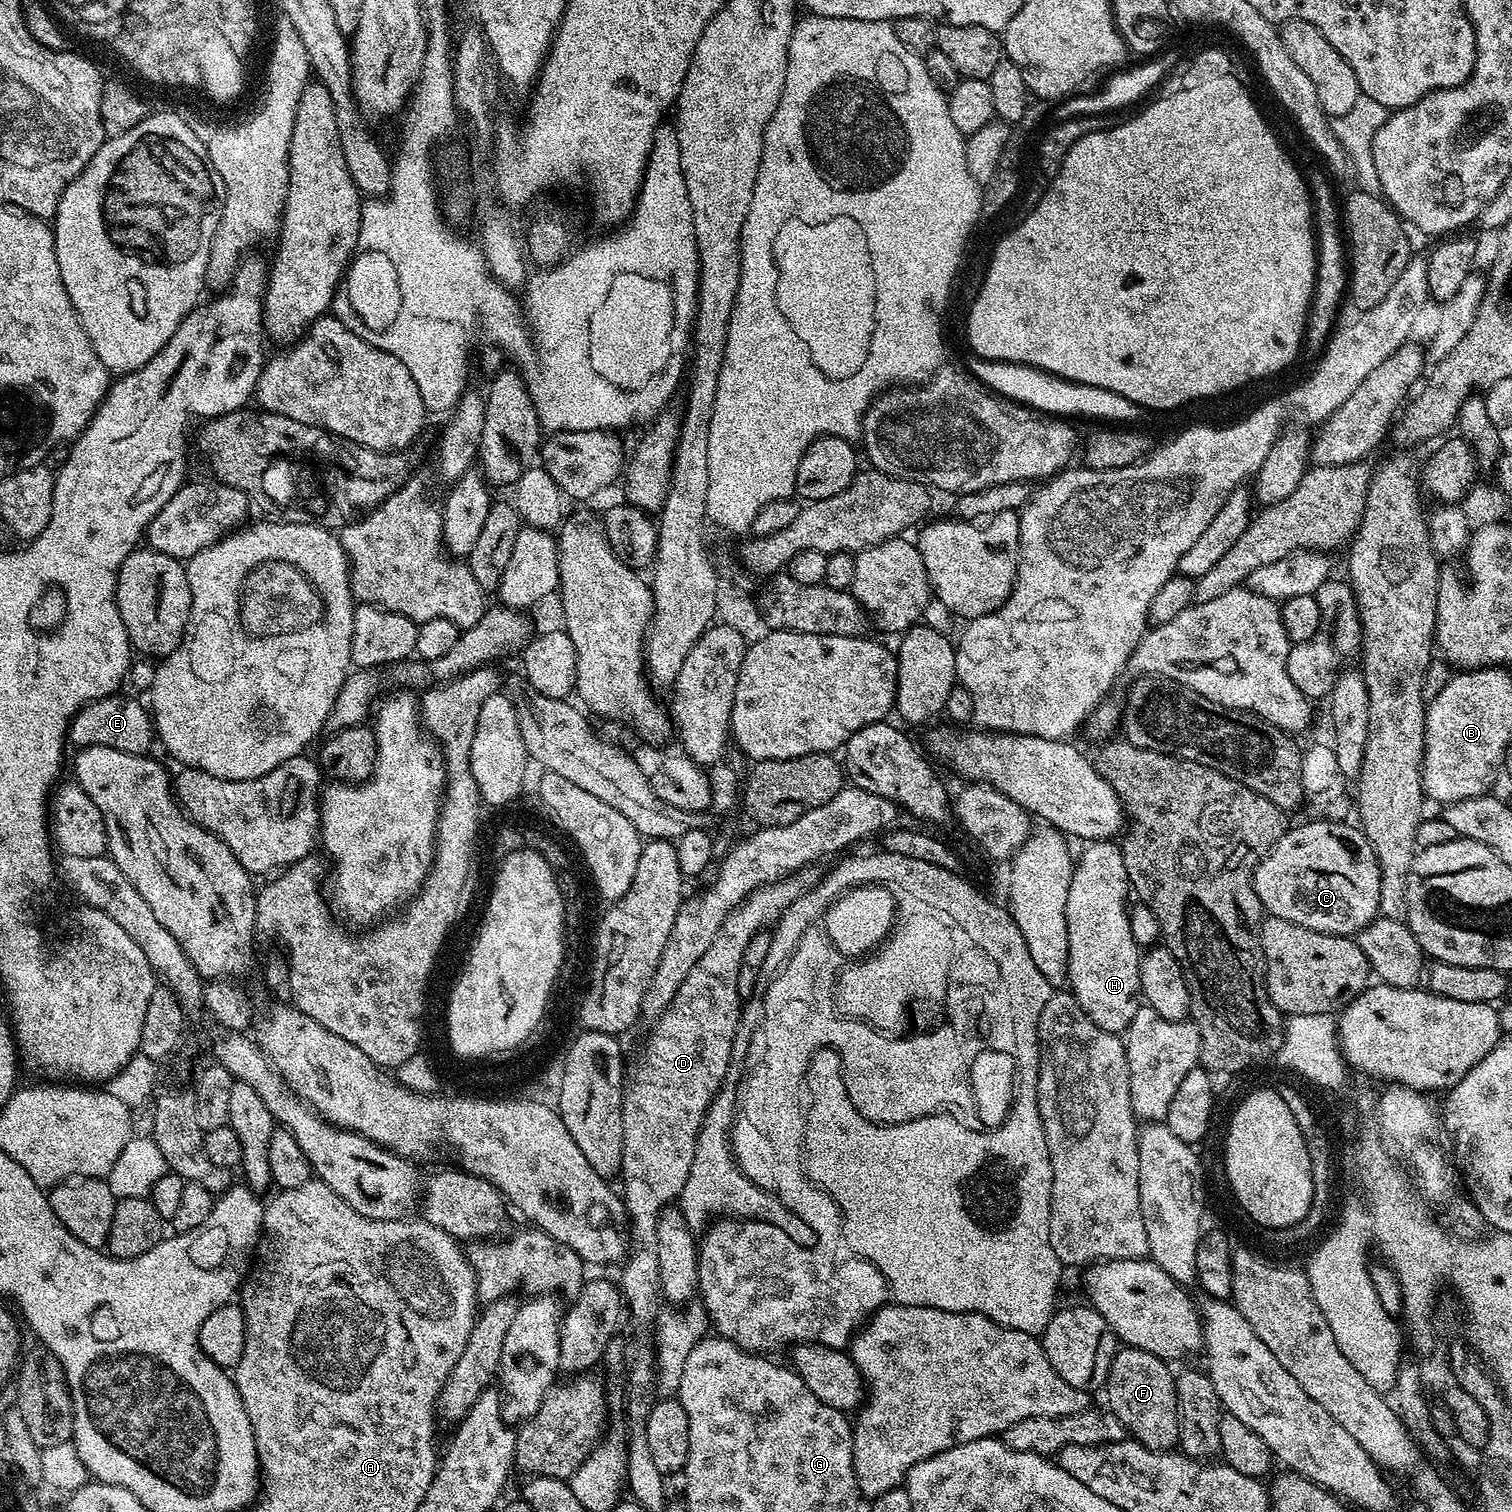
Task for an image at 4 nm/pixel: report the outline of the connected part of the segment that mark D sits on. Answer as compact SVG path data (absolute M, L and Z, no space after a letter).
M816 866L801 868L791 876L783 876L773 884L762 886L751 892L743 904L730 913L726 922L722 922L722 930L718 930L714 942L710 942L706 954L702 954L702 958L694 962L690 974L686 974L686 980L682 982L682 986L678 986L678 994L674 994L668 1008L651 1025L652 1033L649 1034L636 1065L633 1068L631 1065L627 1073L622 1114L622 1199L626 1220L630 1225L630 1244L640 1244L644 1252L652 1248L652 1232L656 1229L660 1213L679 1197L680 1191L686 1186L686 1178L690 1178L690 1166L694 1166L696 1139L708 1120L712 1100L719 1094L723 1080L729 1076L731 1046L742 1009L742 997L738 994L738 970L742 966L742 954L746 954L746 946L750 946L750 938L754 938L754 934L775 925L780 915L803 892L819 882L822 872L818 869Z

